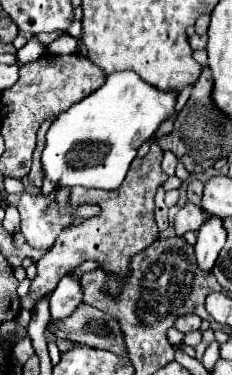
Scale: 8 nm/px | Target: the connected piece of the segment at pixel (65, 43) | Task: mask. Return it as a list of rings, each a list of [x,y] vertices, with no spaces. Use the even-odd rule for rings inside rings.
[[[62,33],[52,45],[48,45],[48,51],[54,55],[70,55],[76,51],[76,47],[78,47],[78,39],[68,33]]]

